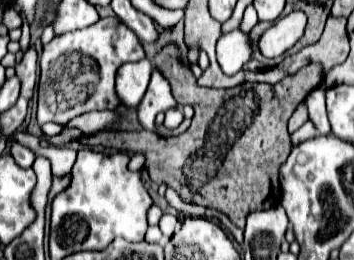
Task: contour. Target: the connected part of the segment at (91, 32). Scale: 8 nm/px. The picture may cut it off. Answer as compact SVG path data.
M104 17L92 27L56 35L44 45L40 55L38 125L54 121L66 127L78 115L120 107L120 97L114 87L116 71L122 63L140 59L144 59L140 39L118 17Z

